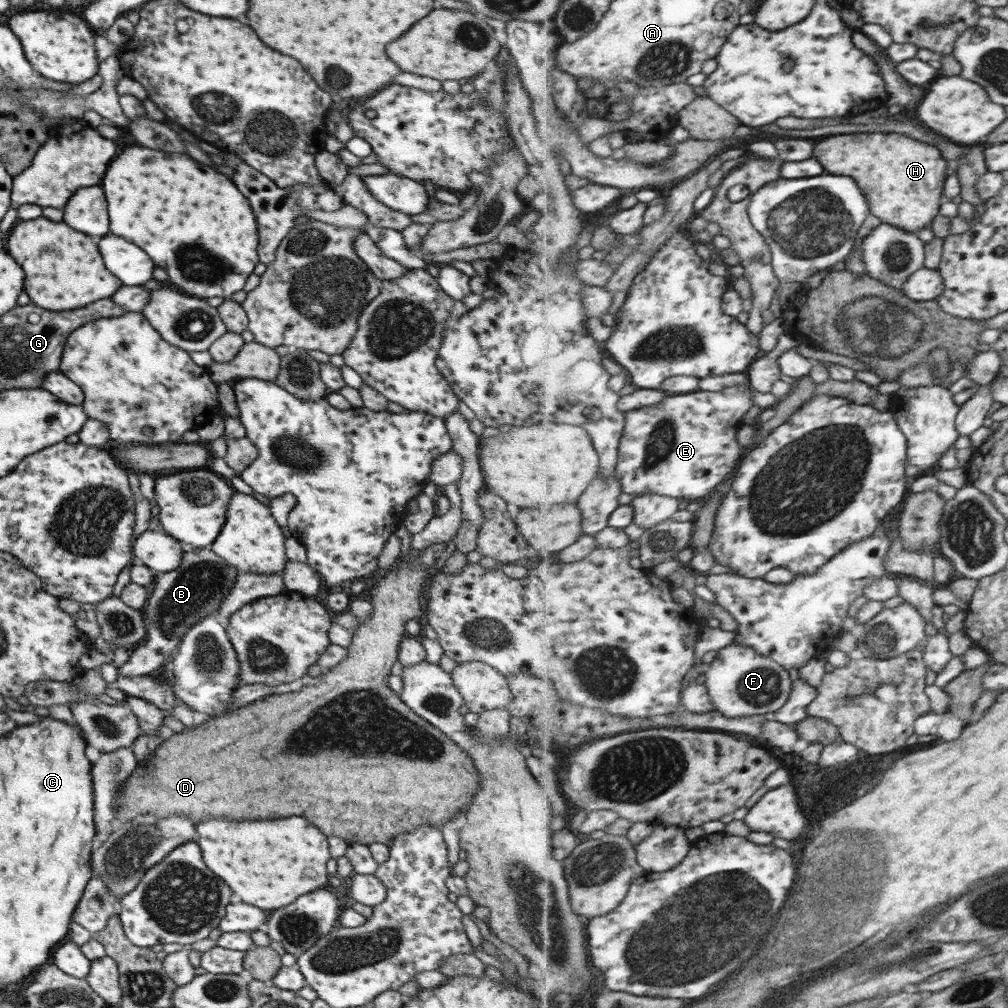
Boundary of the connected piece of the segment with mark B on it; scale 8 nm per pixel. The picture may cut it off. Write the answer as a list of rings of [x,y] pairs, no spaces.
[[[208,546],[195,549],[193,552],[182,552],[181,564],[172,571],[156,573],[153,581],[153,592],[139,612],[145,624],[143,644],[129,650],[129,660],[117,672],[121,676],[133,677],[149,675],[157,670],[164,660],[174,655],[181,638],[203,616],[214,615],[225,595],[236,582],[238,572],[230,567]]]

